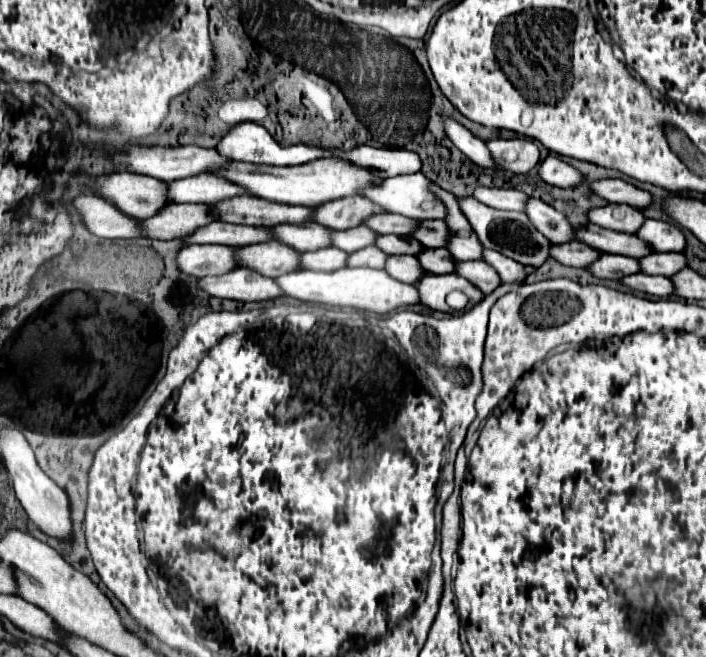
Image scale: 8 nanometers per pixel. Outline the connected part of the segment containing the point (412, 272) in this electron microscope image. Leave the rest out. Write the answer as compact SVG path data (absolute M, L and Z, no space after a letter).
M390 256L386 264L386 272L406 284L416 284L426 270L420 266L420 260L416 256Z

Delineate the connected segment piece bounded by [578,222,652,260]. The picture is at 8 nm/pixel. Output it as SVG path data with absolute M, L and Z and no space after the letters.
M592 222L586 224L584 230L578 230L578 240L586 242L588 246L592 246L600 252L622 254L622 256L630 256L630 258L638 258L638 260L652 252L652 246L646 244L636 234L608 230L598 224L592 224Z

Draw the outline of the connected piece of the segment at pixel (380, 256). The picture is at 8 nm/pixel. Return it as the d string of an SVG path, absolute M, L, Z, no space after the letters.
M368 246L360 252L350 254L348 266L368 266L368 268L384 268L388 254L382 252L378 246Z

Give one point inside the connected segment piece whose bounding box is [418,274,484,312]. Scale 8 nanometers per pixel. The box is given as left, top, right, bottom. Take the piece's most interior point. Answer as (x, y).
(433, 289)

